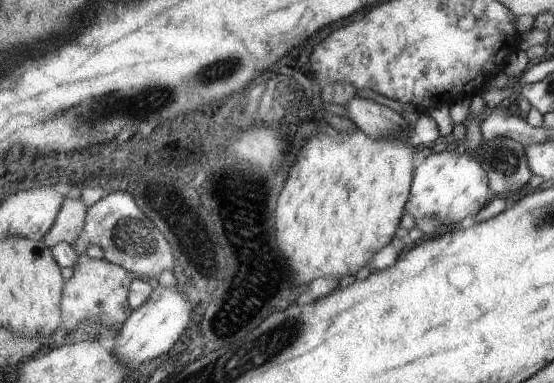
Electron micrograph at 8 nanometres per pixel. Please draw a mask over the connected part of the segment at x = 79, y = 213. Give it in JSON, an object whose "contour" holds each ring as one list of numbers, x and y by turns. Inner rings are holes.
{"contour":[[81,198,65,199,45,244,51,248,58,243,73,245,82,232,86,213,87,206]]}

